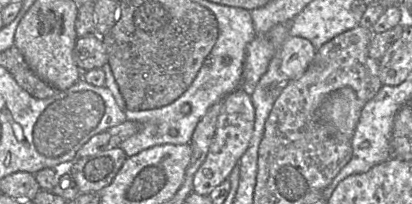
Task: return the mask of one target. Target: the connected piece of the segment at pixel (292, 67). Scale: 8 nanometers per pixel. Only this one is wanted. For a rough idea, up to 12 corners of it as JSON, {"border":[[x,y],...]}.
{"border":[[288,36],[278,55],[286,81],[299,78],[316,48],[306,38]]}

